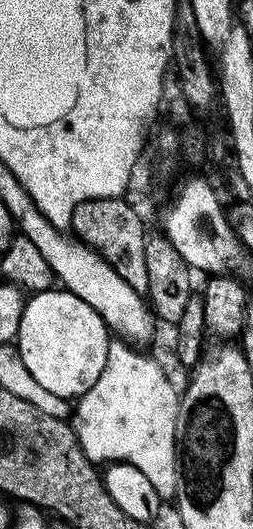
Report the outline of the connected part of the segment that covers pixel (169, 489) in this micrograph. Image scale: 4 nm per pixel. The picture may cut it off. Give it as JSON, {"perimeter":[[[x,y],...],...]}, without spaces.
{"perimeter":[[[121,338],[114,339],[112,343],[110,343],[109,357],[107,358],[103,372],[99,374],[99,380],[76,401],[75,411],[71,416],[71,423],[73,431],[77,433],[77,437],[79,438],[79,446],[83,450],[83,454],[87,454],[89,460],[93,461],[93,463],[98,466],[104,465],[106,462],[135,466],[135,470],[142,472],[144,476],[147,477],[147,482],[151,482],[151,486],[155,486],[155,490],[160,494],[162,501],[169,502],[174,499],[179,487],[179,461],[177,459],[177,405],[179,403],[179,392],[178,389],[173,389],[173,384],[169,381],[168,374],[165,373],[151,357],[144,356],[141,352],[144,351],[130,346]]]}

